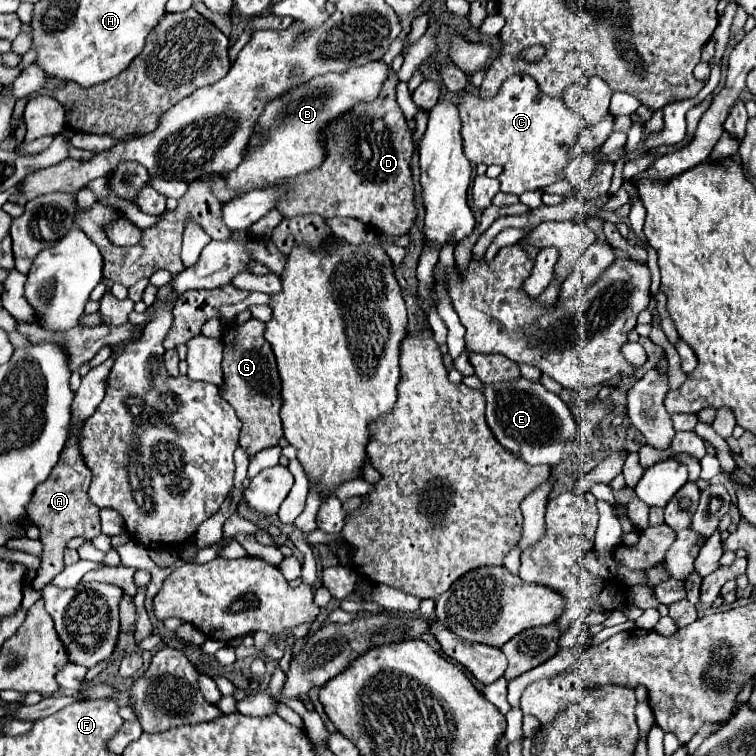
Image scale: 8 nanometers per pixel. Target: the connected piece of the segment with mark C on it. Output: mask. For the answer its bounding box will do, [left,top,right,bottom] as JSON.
[460,75,580,195]

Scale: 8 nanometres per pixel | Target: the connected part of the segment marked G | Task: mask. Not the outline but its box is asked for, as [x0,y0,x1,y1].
[224,319,282,455]

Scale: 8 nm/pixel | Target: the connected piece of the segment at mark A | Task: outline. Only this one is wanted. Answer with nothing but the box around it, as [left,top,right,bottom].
[28,437,100,591]

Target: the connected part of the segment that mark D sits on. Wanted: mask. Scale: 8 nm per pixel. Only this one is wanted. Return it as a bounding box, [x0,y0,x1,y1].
[276,73,416,237]

